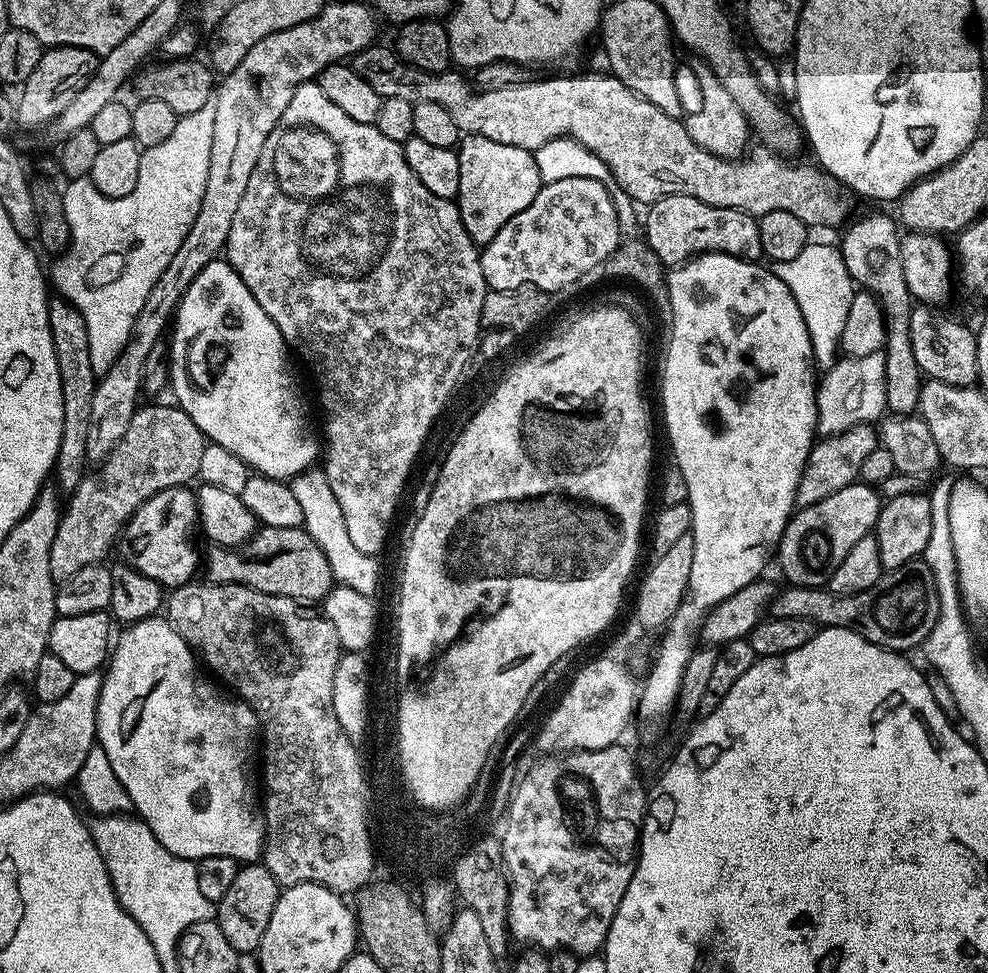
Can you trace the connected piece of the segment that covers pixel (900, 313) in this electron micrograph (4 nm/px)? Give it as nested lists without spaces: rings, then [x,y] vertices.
[[[880,212],[854,220],[843,229],[844,237],[838,240],[838,247],[854,284],[870,293],[884,312],[886,342],[882,351],[885,356],[887,411],[893,416],[911,416],[920,407],[922,373],[914,358],[914,346],[910,343],[910,314],[914,297],[906,286],[906,274],[902,274],[902,236],[896,233],[897,221]]]

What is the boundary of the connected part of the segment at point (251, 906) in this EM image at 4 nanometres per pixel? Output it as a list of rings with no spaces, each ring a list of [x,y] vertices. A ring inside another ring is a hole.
[[[248,862],[240,867],[230,891],[216,904],[214,917],[217,928],[226,934],[226,942],[237,954],[255,953],[259,949],[262,934],[266,934],[270,914],[274,914],[274,906],[281,891],[282,885],[276,881],[274,874],[270,874],[264,863]]]

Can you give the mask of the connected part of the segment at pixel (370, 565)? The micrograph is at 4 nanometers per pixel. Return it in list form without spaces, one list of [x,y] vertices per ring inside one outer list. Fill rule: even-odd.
[[[309,470],[300,476],[292,477],[290,481],[294,490],[294,498],[302,505],[304,531],[322,546],[322,554],[326,554],[326,562],[330,562],[332,579],[337,585],[358,590],[358,594],[366,594],[375,597],[376,587],[380,584],[380,568],[376,556],[367,556],[354,546],[350,539],[350,533],[346,530],[346,518],[342,518],[342,506],[338,506],[338,498],[334,498],[334,490],[330,490],[330,482],[326,479],[323,471]]]

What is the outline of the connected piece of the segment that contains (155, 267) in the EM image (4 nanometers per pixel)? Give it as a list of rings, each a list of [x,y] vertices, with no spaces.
[[[209,102],[202,106],[202,110],[194,110],[194,114],[181,116],[176,121],[174,131],[170,133],[170,138],[166,142],[160,143],[153,148],[145,148],[140,153],[140,165],[138,166],[138,186],[130,194],[122,198],[110,198],[101,194],[98,189],[92,185],[91,179],[68,180],[65,187],[62,188],[64,206],[66,210],[66,222],[70,228],[70,242],[67,251],[63,253],[55,262],[56,269],[50,272],[50,280],[54,285],[55,291],[64,299],[69,300],[72,305],[86,318],[86,334],[90,334],[90,366],[98,374],[106,373],[114,366],[116,359],[122,354],[124,347],[128,345],[128,339],[132,337],[134,330],[134,318],[138,318],[138,310],[142,310],[142,302],[146,291],[146,280],[148,284],[158,282],[162,278],[162,270],[170,266],[170,258],[178,254],[178,246],[182,246],[182,238],[190,234],[190,226],[194,226],[194,218],[198,218],[198,206],[202,206],[202,194],[206,194],[206,178],[210,174],[210,146],[214,143],[214,108],[215,103]]]

